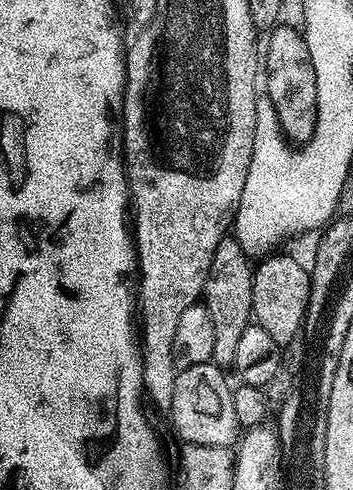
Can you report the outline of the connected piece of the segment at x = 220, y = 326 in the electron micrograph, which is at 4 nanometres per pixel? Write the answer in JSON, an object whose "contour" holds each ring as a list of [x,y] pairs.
{"contour":[[[226,237],[222,241],[218,241],[218,249],[214,249],[214,261],[210,261],[210,273],[206,277],[206,285],[202,296],[202,304],[209,310],[210,318],[214,323],[212,359],[217,364],[228,365],[232,363],[234,349],[238,349],[238,340],[242,337],[242,329],[253,322],[253,270],[250,256],[242,249],[242,245],[237,239]]]}

